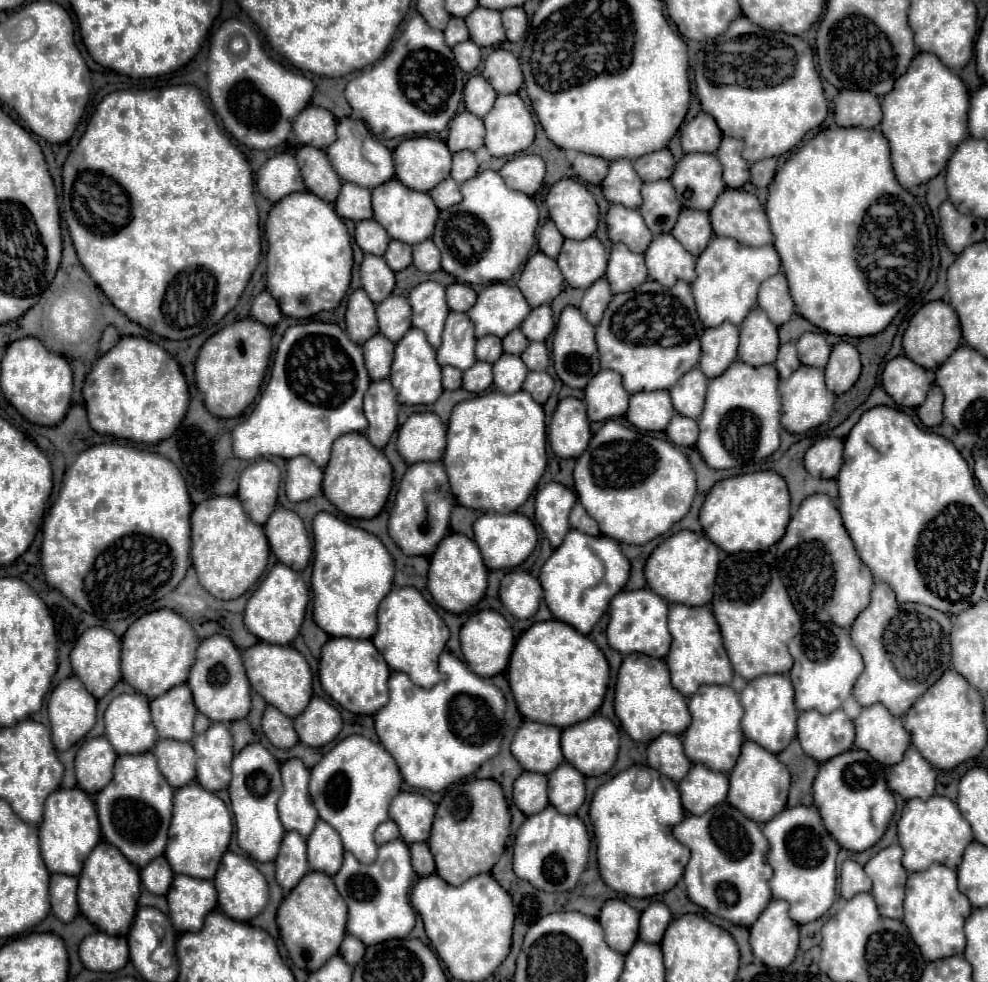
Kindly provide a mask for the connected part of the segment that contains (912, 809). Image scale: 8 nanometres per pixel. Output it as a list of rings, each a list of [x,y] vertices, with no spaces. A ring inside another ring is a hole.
[[[932,795],[928,801],[906,801],[898,819],[898,841],[904,849],[902,865],[906,871],[924,871],[932,863],[942,863],[950,869],[956,869],[962,861],[966,845],[972,841],[972,829],[968,821],[958,813],[954,801],[942,795]]]

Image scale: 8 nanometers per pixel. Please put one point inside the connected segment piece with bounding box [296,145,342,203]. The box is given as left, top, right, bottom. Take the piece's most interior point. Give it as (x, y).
(319, 176)

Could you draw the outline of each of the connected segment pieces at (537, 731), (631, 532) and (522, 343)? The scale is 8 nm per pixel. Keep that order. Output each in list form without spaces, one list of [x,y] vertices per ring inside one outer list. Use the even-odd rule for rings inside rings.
[[[524,721],[512,739],[512,755],[526,771],[548,775],[564,763],[560,729],[536,721]]]
[[[606,421],[592,437],[586,453],[576,459],[574,489],[586,513],[598,521],[602,535],[612,537],[618,543],[644,545],[654,537],[668,533],[670,527],[690,511],[696,493],[696,475],[686,455],[674,443],[628,429],[616,421]]]
[[[514,329],[512,333],[508,333],[504,339],[502,339],[502,345],[504,345],[504,353],[510,353],[510,355],[520,355],[526,345],[530,341],[524,337],[524,333],[520,329]]]

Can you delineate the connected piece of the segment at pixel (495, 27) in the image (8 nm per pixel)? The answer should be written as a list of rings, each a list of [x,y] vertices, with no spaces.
[[[476,7],[468,17],[466,25],[470,31],[470,39],[480,47],[490,47],[504,41],[504,27],[500,21],[500,11]]]

